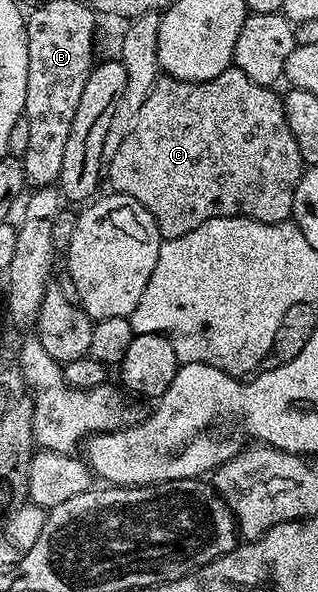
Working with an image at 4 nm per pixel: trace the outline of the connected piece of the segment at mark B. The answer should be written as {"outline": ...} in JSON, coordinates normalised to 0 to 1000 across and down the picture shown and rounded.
{"outline":[[[82,41],[82,63],[88,64],[88,152],[82,154],[75,201],[88,206],[88,253],[75,253],[63,269],[85,313],[107,318],[142,318],[179,306],[189,280],[201,280],[201,247],[214,242],[214,226],[226,226],[226,199],[239,199],[239,179],[252,179],[252,159],[264,159],[264,139],[277,139],[277,125],[302,106],[302,96],[296,96],[302,61],[286,57],[283,41]]]}

